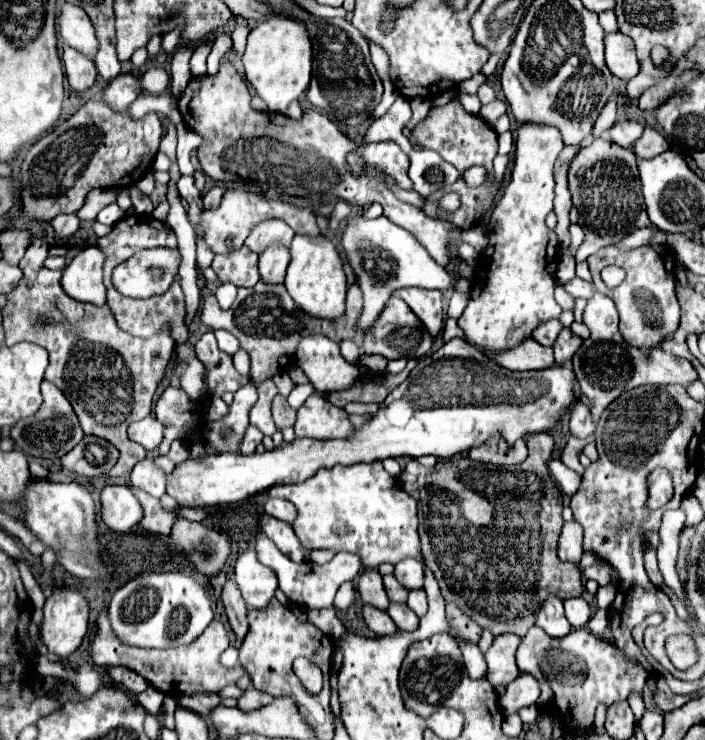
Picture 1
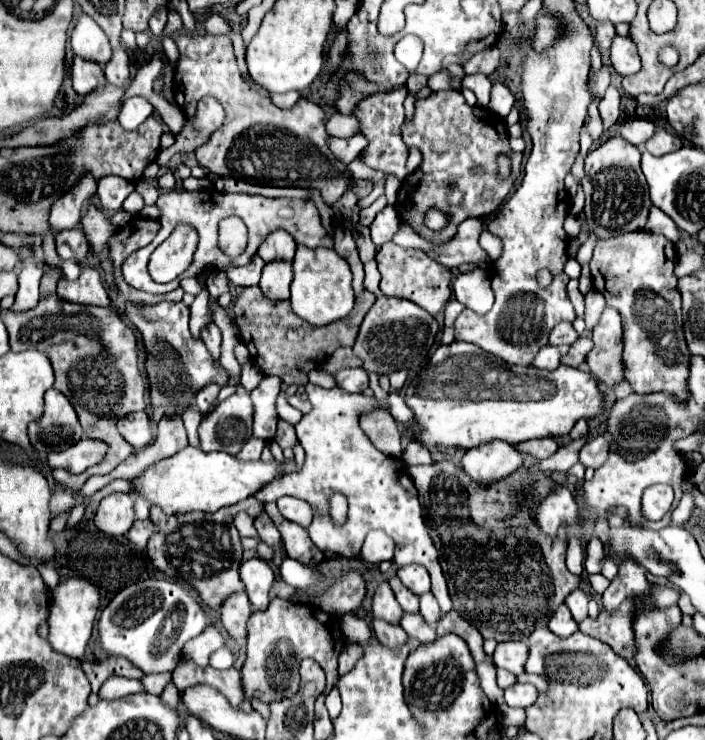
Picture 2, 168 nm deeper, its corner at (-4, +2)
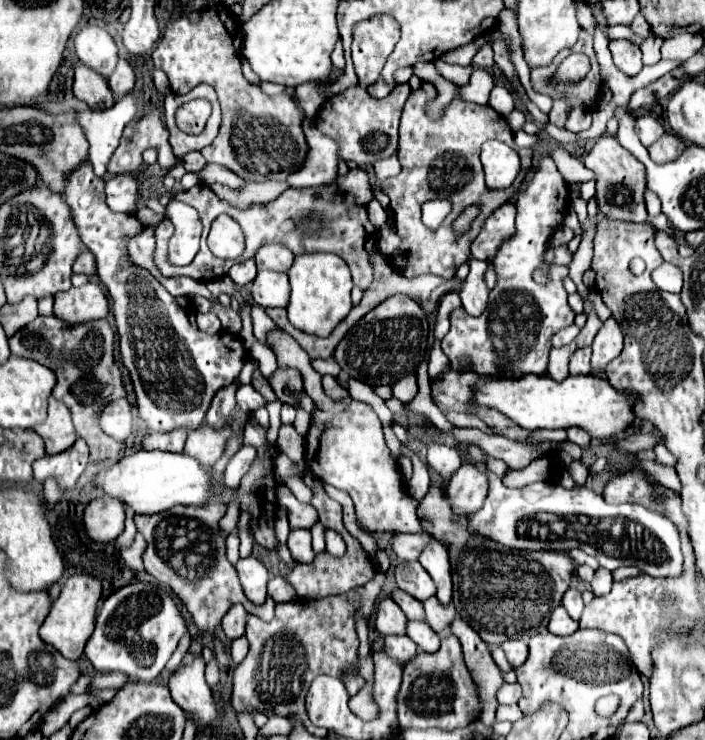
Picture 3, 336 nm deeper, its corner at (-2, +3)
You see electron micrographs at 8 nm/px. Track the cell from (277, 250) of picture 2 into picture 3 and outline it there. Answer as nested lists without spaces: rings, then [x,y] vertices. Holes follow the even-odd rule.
[[[268,243],[262,245],[256,253],[256,265],[258,269],[270,269],[270,271],[278,271],[278,273],[286,273],[290,269],[294,261],[292,251],[286,245],[280,243]]]

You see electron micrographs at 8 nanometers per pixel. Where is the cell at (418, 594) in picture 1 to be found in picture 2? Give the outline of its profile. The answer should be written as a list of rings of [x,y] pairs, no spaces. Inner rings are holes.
[[[426,592],[420,596],[420,614],[424,616],[424,620],[434,626],[436,620],[440,618],[440,608],[438,608],[438,602],[436,598],[432,596],[432,592]]]

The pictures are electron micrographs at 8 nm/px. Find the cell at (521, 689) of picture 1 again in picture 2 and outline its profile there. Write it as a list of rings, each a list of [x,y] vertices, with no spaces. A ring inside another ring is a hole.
[[[514,684],[504,690],[504,700],[512,708],[528,708],[536,702],[538,690],[532,684]]]

